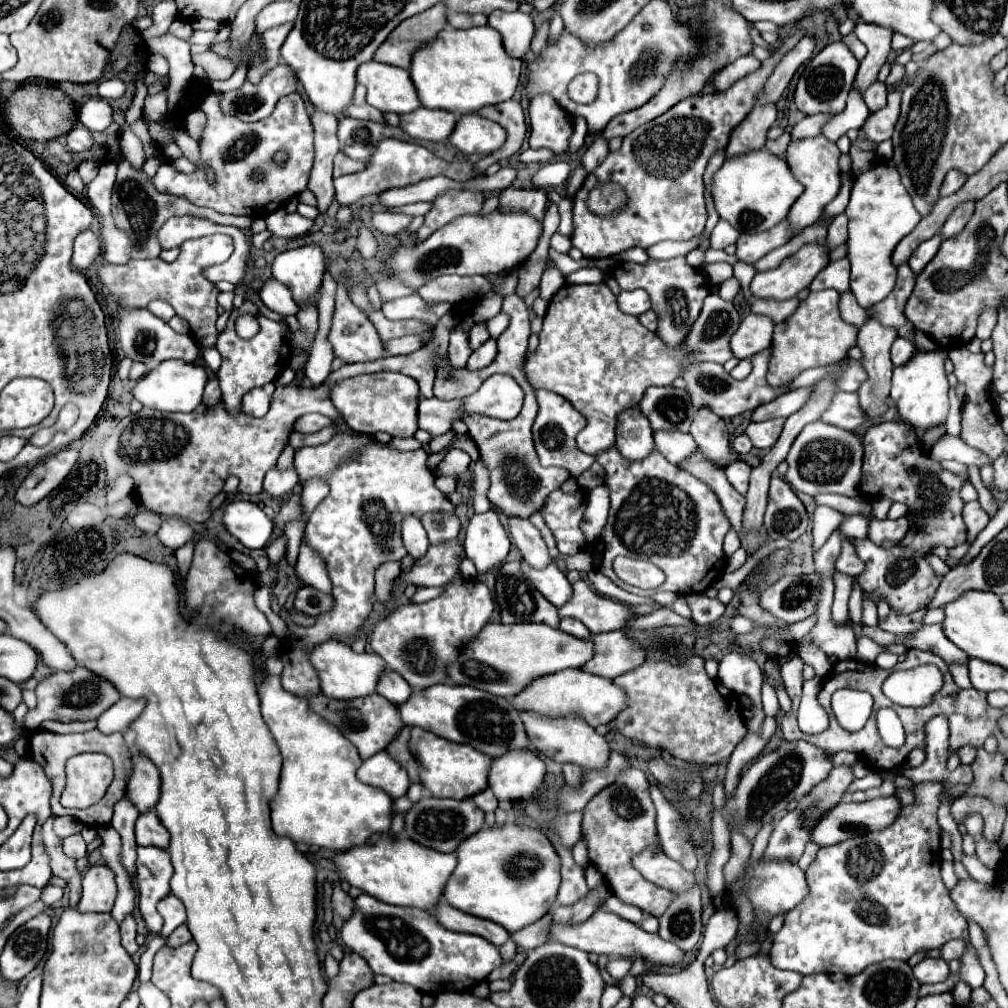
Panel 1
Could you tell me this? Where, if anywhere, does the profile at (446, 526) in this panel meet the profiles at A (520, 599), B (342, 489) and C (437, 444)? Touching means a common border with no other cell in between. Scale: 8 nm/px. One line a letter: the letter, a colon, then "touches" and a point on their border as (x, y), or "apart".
A: apart
B: touches (437, 512)
C: apart

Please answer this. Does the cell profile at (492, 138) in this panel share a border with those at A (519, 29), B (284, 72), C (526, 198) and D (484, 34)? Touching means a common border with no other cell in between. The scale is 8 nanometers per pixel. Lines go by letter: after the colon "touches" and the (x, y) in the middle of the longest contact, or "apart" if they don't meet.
A: apart
B: apart
C: apart
D: touches (467, 113)

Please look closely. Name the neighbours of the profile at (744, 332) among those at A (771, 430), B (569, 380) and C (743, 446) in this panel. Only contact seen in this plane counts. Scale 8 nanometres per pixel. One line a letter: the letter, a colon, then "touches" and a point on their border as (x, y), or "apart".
A: apart
B: touches (731, 336)
C: apart

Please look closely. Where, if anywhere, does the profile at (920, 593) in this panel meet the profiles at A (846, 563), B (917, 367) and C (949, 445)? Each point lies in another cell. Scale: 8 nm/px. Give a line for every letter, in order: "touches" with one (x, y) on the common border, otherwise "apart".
A: touches (859, 557)
B: touches (907, 423)
C: touches (933, 460)

